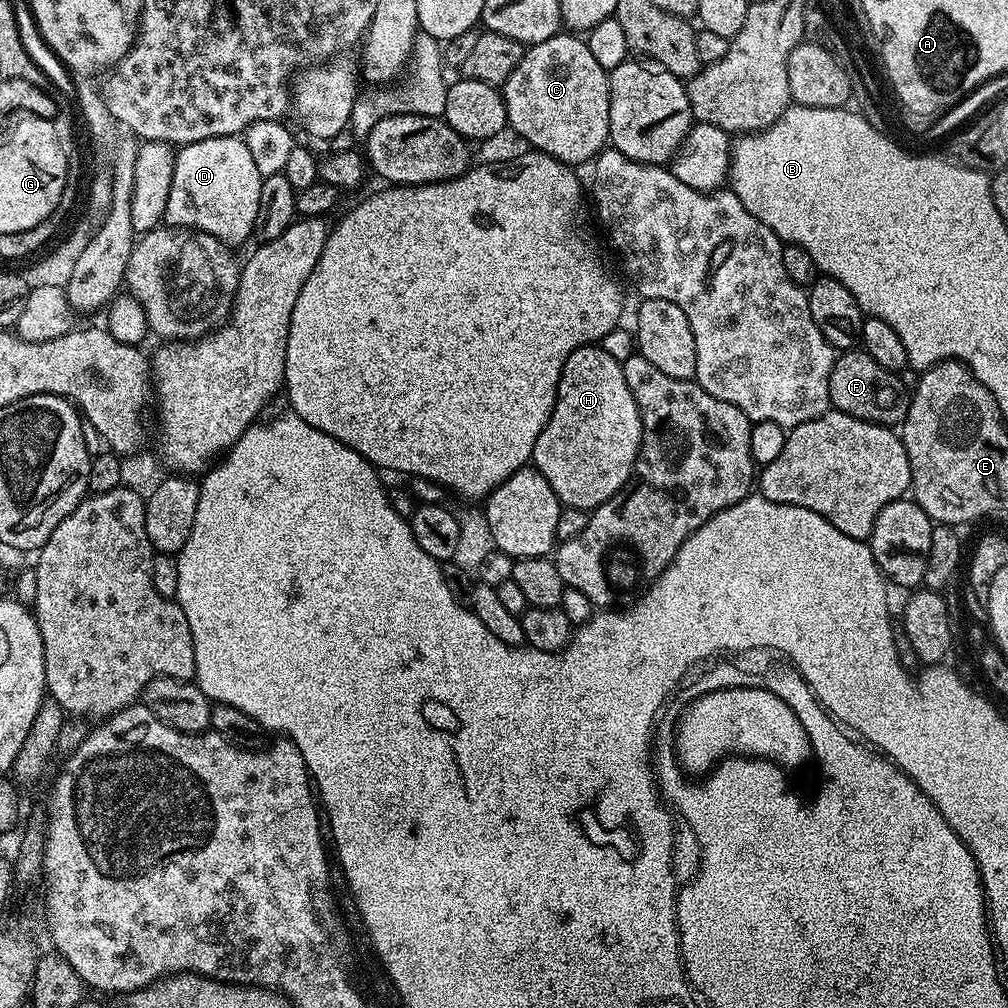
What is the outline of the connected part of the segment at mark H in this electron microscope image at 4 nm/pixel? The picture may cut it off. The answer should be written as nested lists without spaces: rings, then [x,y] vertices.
[[[602,346],[579,348],[566,358],[566,366],[562,366],[554,410],[542,434],[538,434],[538,442],[534,442],[531,463],[540,471],[542,478],[550,482],[550,490],[554,490],[563,507],[591,510],[621,491],[628,479],[633,479],[643,433],[634,394],[630,386],[626,386],[623,363],[610,358]]]

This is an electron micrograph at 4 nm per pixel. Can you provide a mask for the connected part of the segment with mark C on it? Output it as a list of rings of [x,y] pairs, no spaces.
[[[557,34],[546,42],[531,45],[522,62],[514,66],[514,74],[502,86],[508,128],[516,131],[537,152],[545,152],[569,166],[595,161],[604,151],[610,137],[610,90],[608,73],[591,56],[587,43],[576,34]]]

